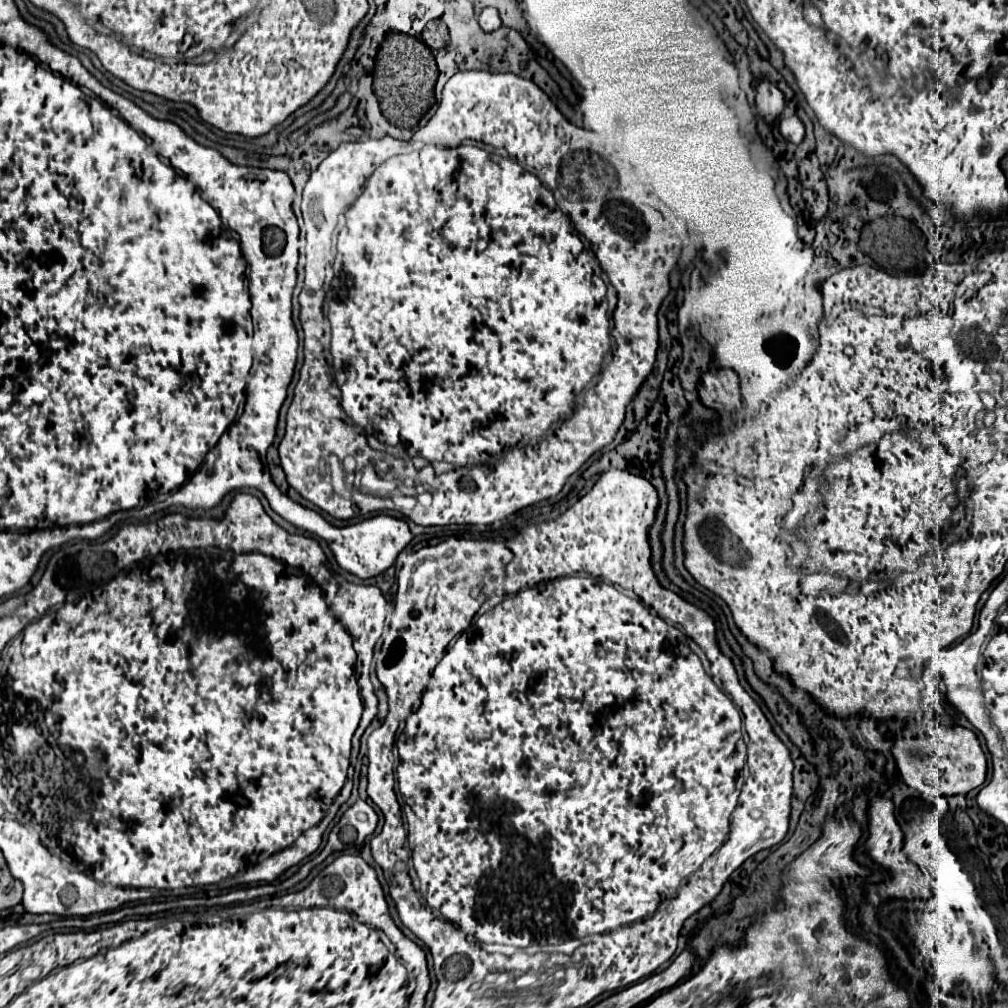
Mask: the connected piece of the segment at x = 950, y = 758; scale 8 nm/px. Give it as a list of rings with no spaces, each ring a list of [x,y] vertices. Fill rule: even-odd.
[[[960,725],[936,727],[916,739],[894,739],[892,757],[896,759],[902,781],[924,795],[958,795],[968,793],[986,779],[986,755],[974,731]]]

